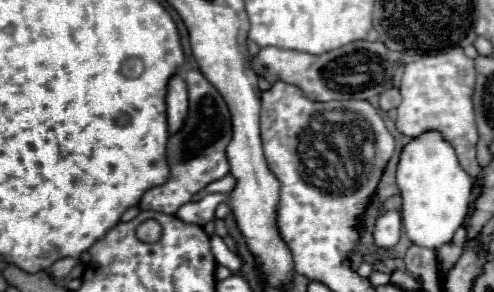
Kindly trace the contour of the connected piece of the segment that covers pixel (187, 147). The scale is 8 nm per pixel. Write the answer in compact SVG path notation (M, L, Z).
M189 70L183 74L189 86L189 112L183 128L177 134L169 136L167 142L167 164L169 178L165 184L155 186L143 194L139 200L139 210L155 210L163 214L175 214L179 206L187 204L193 194L205 190L211 182L221 180L229 174L227 164L227 144L231 142L231 114L223 100L223 96L207 82L207 78L199 70Z

